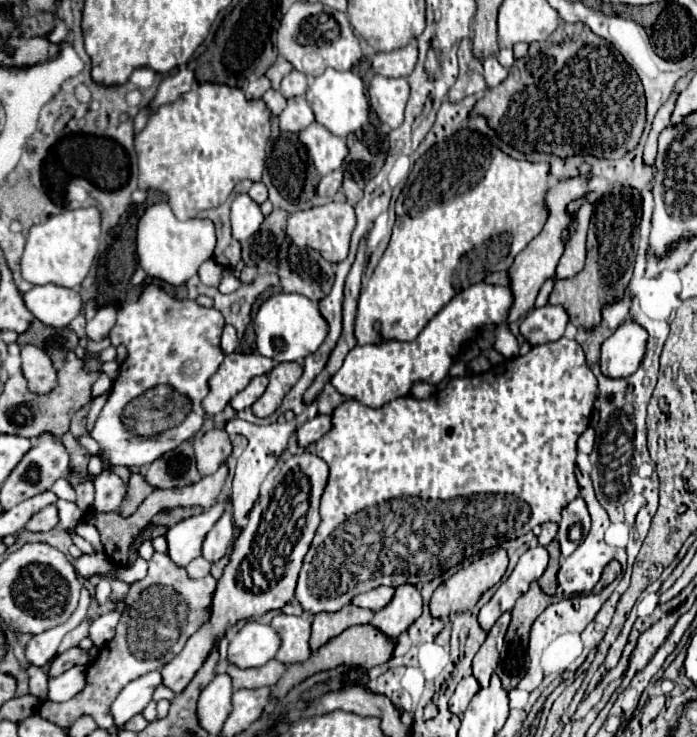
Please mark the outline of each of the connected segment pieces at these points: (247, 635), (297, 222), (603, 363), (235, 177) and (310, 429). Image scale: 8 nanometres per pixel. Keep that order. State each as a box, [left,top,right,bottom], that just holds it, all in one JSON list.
[[228,621,280,669],[288,203,356,263],[600,321,648,379],[134,83,272,219],[296,415,330,449]]

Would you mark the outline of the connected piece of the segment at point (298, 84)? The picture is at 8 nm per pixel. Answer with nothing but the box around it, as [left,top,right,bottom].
[280,71,308,97]

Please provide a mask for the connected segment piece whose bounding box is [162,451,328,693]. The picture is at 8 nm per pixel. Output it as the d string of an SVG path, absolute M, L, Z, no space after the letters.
M300 451L280 463L280 471L276 473L270 489L264 489L258 497L252 513L248 515L246 527L232 543L228 565L224 567L212 597L208 621L188 639L186 647L162 667L162 683L168 689L174 693L182 693L186 689L224 637L228 625L236 625L242 619L256 619L272 609L282 609L292 601L302 559L320 525L318 505L326 477L326 463L306 451Z

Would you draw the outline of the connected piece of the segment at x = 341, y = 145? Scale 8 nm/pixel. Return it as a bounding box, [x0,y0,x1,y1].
[300,123,348,175]

